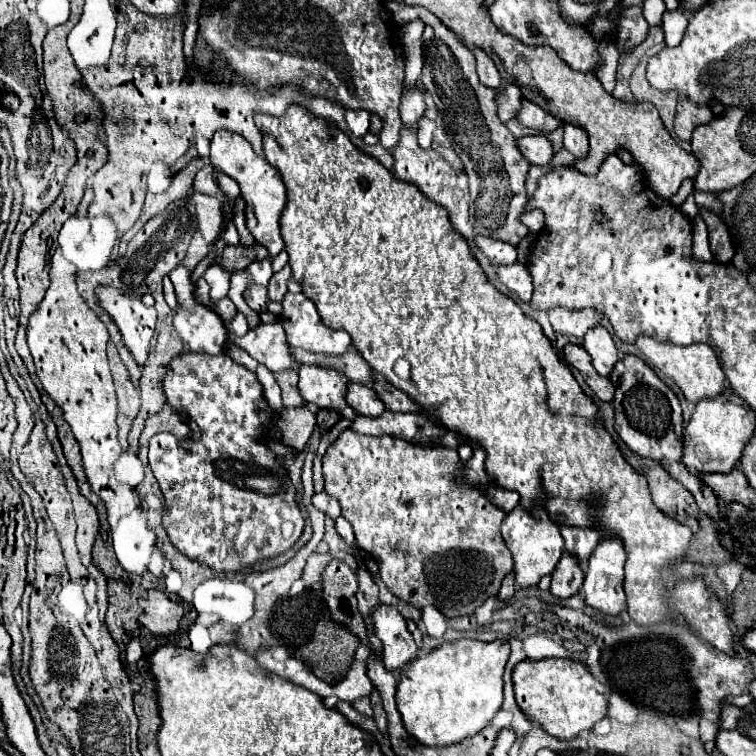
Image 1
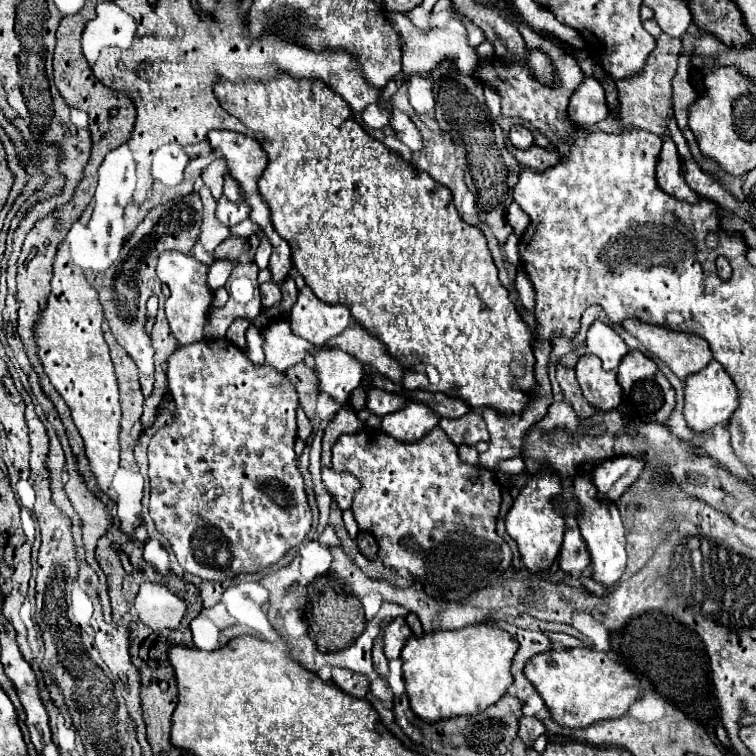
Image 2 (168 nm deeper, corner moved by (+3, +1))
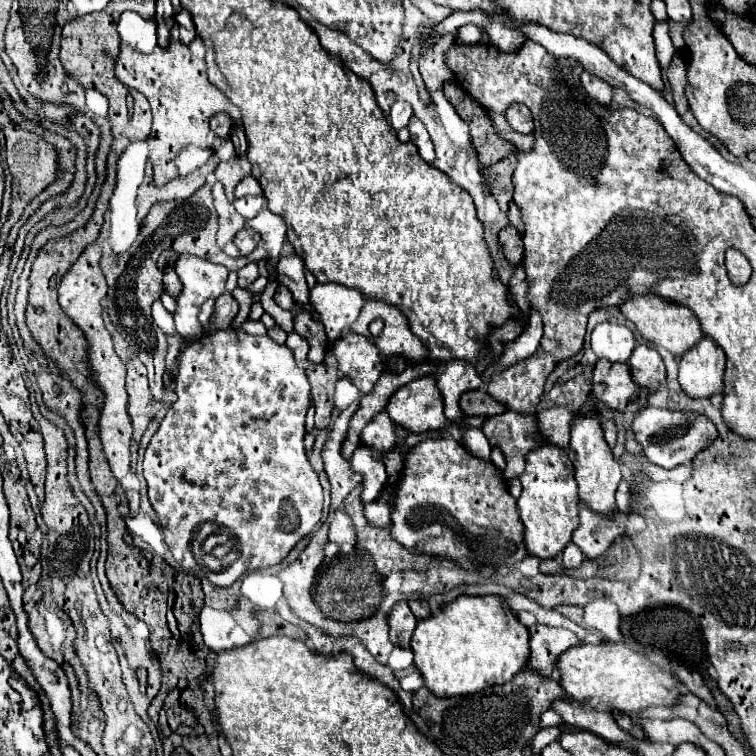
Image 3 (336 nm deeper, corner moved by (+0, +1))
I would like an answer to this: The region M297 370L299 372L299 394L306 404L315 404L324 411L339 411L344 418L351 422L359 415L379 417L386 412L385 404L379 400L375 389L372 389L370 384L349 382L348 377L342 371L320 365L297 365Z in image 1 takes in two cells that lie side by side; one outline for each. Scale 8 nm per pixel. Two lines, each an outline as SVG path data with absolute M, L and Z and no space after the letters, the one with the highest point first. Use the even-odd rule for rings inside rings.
M297 365L299 372L298 389L306 404L315 404L321 410L335 410L351 422L360 413L346 402L348 377L345 373L320 365Z
M349 382L346 402L360 415L379 417L386 412L385 404L376 396L375 389L370 384Z

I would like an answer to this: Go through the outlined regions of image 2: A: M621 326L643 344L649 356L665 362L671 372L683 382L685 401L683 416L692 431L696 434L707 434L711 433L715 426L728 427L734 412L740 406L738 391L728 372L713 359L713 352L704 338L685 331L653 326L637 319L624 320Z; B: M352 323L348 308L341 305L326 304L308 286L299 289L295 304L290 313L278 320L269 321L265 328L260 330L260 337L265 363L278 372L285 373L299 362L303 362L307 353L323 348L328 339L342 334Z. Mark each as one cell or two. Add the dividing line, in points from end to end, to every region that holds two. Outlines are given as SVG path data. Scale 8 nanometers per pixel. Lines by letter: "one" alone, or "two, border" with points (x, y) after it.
A: two, border (713, 359), (702, 370), (690, 375), (683, 382)
B: two, border (286, 316), (291, 331), (300, 338), (305, 339), (314, 349)

